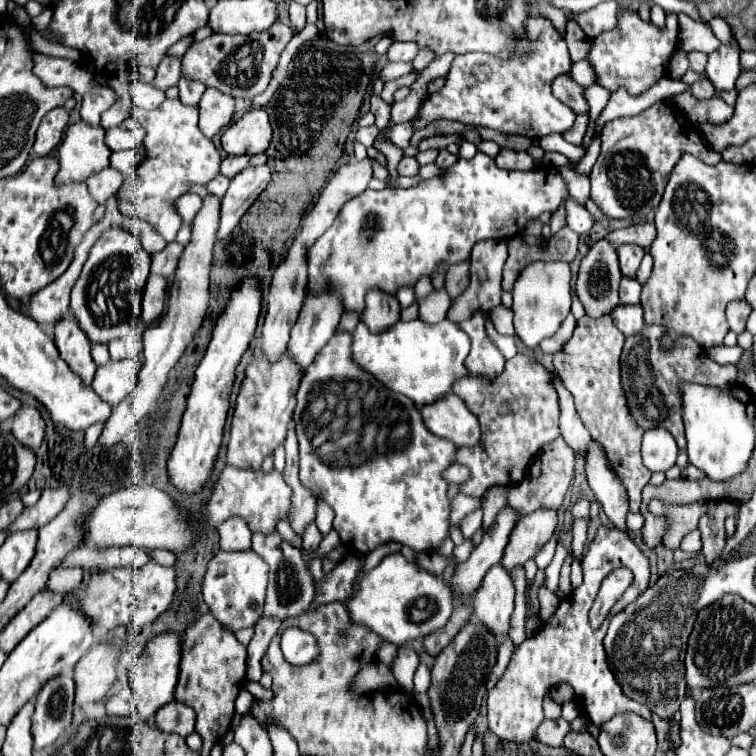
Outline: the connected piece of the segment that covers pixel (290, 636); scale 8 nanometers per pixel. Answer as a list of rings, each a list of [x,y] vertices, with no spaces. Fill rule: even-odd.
[[[287,628],[281,636],[281,650],[291,664],[305,666],[319,658],[319,644],[311,632],[299,628]]]

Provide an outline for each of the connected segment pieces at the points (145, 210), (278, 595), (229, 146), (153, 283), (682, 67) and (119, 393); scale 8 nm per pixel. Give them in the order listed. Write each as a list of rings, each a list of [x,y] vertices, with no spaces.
[[[165,98],[165,102],[155,110],[133,108],[133,116],[141,122],[149,136],[145,136],[145,158],[135,170],[137,180],[133,178],[133,183],[123,183],[117,194],[117,208],[125,218],[149,222],[155,232],[159,232],[167,242],[173,242],[181,228],[181,216],[175,208],[175,200],[187,194],[191,186],[213,180],[219,174],[221,156],[213,140],[201,134],[197,126],[197,108],[183,106],[179,98]]]
[[[279,532],[273,534],[253,534],[253,546],[251,546],[267,564],[269,564],[269,584],[267,584],[267,598],[263,606],[263,616],[269,618],[295,618],[303,612],[307,612],[315,600],[315,582],[307,568],[307,562],[303,560],[303,554],[293,548],[287,540],[279,536]]]
[[[257,108],[243,114],[233,126],[229,126],[221,138],[223,150],[233,156],[253,156],[267,152],[273,138],[273,128],[265,110]]]
[[[151,274],[143,290],[143,312],[141,312],[143,324],[153,324],[161,316],[165,308],[165,290],[167,290],[167,280],[163,276]]]
[[[675,52],[675,54],[671,56],[671,62],[669,62],[669,76],[671,76],[673,80],[679,80],[687,70],[689,70],[687,52]]]
[[[119,360],[107,362],[105,366],[97,368],[93,390],[101,400],[109,406],[117,406],[137,384],[141,364],[137,360]]]

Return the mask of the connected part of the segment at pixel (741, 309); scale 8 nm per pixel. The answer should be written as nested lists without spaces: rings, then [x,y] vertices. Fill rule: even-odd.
[[[745,300],[729,302],[729,306],[727,306],[727,322],[729,322],[729,328],[735,334],[741,334],[745,330],[745,320],[747,320],[749,312],[751,312],[751,306]]]

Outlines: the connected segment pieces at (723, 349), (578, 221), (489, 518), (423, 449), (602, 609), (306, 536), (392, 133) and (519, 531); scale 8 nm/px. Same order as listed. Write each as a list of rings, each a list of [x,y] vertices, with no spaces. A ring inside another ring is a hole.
[[[723,344],[707,350],[707,354],[709,354],[713,360],[717,360],[719,364],[737,364],[737,360],[741,358],[741,352],[743,352],[741,346],[731,346],[731,348],[729,348],[729,346],[723,346]]]
[[[567,200],[565,210],[567,210],[567,226],[571,230],[575,230],[577,234],[583,234],[583,232],[591,230],[593,218],[591,218],[591,214],[587,214],[585,206],[577,206],[573,200]]]
[[[493,486],[483,494],[483,530],[493,526],[497,512],[507,504],[507,486]]]
[[[337,332],[301,378],[293,414],[301,452],[299,478],[315,496],[321,496],[333,508],[333,528],[345,544],[353,544],[355,548],[357,544],[365,544],[367,552],[373,552],[379,544],[387,542],[399,542],[413,550],[437,550],[449,536],[451,512],[447,482],[441,480],[441,472],[453,464],[453,450],[457,450],[457,446],[431,434],[425,428],[417,406],[409,398],[385,388],[371,374],[363,372],[353,360],[349,360],[349,350],[351,334]],[[399,424],[407,426],[403,438],[395,436]]]
[[[624,568],[615,569],[601,582],[601,590],[595,598],[595,604],[589,612],[589,622],[593,628],[599,628],[605,616],[609,614],[611,606],[621,598],[621,594],[627,590],[627,586],[633,581],[633,574],[624,571]]]
[[[311,522],[305,528],[305,532],[303,532],[303,546],[305,546],[305,550],[317,550],[317,546],[319,546],[321,540],[323,540],[323,536],[321,536],[319,528],[315,526],[315,522]]]
[[[397,124],[389,130],[389,138],[393,144],[397,144],[399,148],[407,148],[409,146],[409,138],[411,138],[413,130],[409,124]]]
[[[535,510],[519,518],[517,526],[511,532],[511,540],[501,558],[501,566],[511,572],[517,566],[523,566],[527,560],[533,560],[537,552],[551,540],[557,526],[555,510]]]

